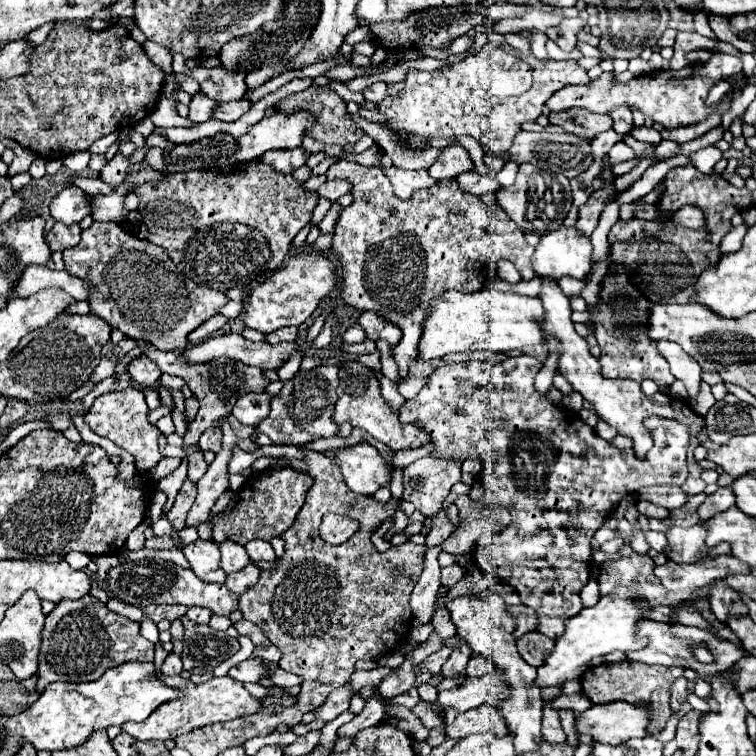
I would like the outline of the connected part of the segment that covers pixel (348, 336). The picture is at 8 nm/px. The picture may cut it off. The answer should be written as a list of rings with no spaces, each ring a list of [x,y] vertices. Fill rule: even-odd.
[[[359,324],[351,326],[351,328],[349,328],[349,330],[343,334],[343,340],[345,340],[347,344],[359,344],[359,342],[363,342],[363,340],[365,340],[363,328],[361,328]]]

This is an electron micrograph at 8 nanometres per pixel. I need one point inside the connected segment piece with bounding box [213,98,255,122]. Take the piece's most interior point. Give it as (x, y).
(231, 111)

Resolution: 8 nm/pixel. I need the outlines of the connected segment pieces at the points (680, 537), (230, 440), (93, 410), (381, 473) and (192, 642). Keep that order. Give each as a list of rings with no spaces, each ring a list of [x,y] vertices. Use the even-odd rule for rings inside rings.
[[[697,522],[689,528],[675,526],[667,532],[667,542],[669,544],[665,548],[665,554],[667,554],[669,560],[679,562],[679,564],[691,564],[691,562],[697,562],[705,556],[729,554],[727,542],[709,548],[705,544],[705,538],[707,538],[707,524],[705,522]]]
[[[227,418],[221,420],[223,430],[223,444],[221,450],[215,454],[213,462],[209,464],[205,476],[197,482],[197,500],[187,514],[187,526],[197,526],[209,518],[209,512],[217,498],[229,488],[229,462],[233,456],[233,448],[237,446],[237,434]]]
[[[127,388],[121,392],[109,392],[109,394],[99,396],[93,402],[93,406],[87,410],[85,422],[99,436],[105,436],[105,438],[113,440],[115,444],[123,446],[127,452],[131,452],[135,456],[135,464],[137,464],[139,472],[149,472],[161,460],[161,454],[159,454],[159,446],[157,446],[159,430],[147,422],[147,412],[149,412],[149,408],[145,404],[143,392],[137,388]]]
[[[369,444],[349,446],[337,452],[345,484],[357,492],[373,496],[379,488],[389,486],[395,468],[385,462],[377,448]]]
[[[187,616],[179,618],[185,628],[183,636],[183,668],[195,672],[191,668],[215,668],[223,660],[231,658],[239,650],[239,642],[229,638],[225,632],[217,632],[207,624],[195,624]]]

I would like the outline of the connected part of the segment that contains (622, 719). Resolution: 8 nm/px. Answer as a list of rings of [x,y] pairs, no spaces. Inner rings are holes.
[[[629,702],[593,704],[589,710],[575,714],[577,732],[589,734],[595,742],[619,746],[629,738],[643,738],[649,722],[647,708]]]

